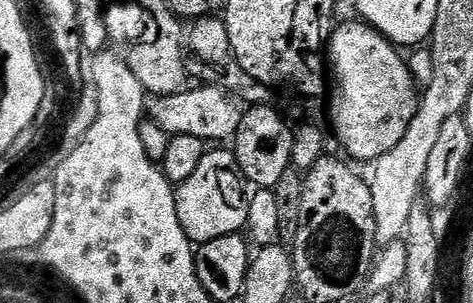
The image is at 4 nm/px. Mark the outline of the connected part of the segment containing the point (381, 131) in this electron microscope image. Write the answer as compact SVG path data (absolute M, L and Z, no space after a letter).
M362 20L358 22L342 21L331 31L326 46L328 64L332 66L332 122L336 134L351 155L351 159L373 162L392 148L400 144L400 139L408 130L412 116L418 108L419 93L405 57L393 43L387 41L370 23Z

